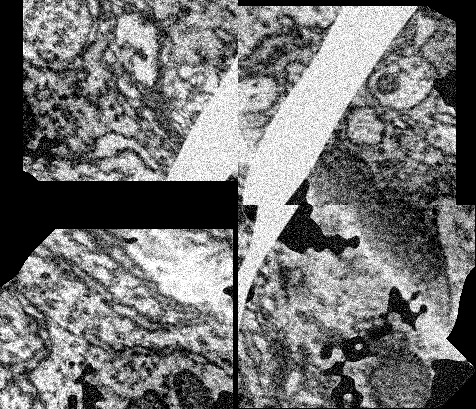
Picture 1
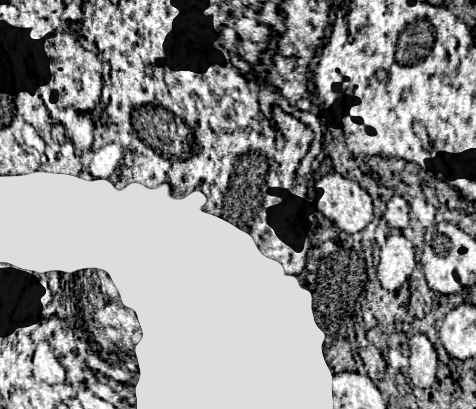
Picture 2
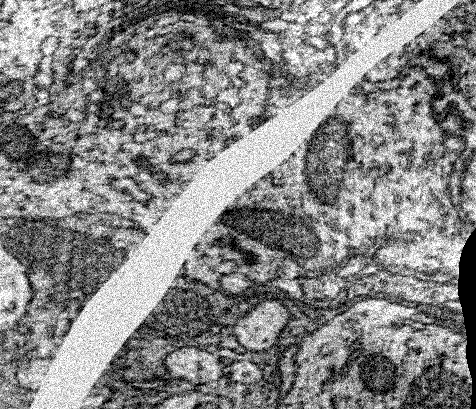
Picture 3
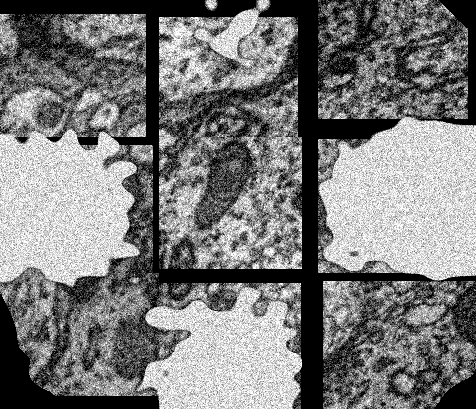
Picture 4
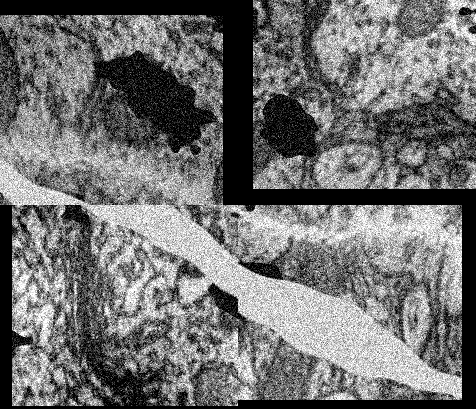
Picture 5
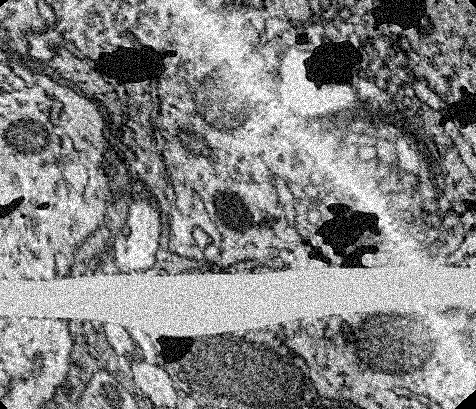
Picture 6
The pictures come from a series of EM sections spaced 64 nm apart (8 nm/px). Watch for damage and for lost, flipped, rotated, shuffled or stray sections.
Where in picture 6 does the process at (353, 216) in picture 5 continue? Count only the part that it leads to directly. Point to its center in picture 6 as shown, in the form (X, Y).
(152, 382)

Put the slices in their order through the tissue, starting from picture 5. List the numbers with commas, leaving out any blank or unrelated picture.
5, 4, 2, 3, 1, 6

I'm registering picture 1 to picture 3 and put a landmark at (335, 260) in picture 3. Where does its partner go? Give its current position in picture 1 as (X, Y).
(173, 355)

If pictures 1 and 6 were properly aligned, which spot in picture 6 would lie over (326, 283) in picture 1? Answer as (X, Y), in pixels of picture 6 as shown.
(290, 254)

